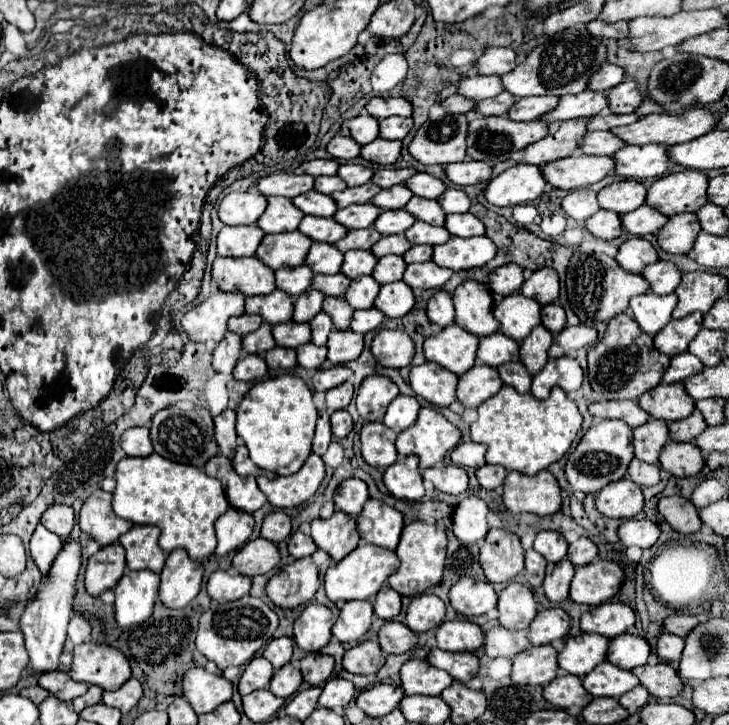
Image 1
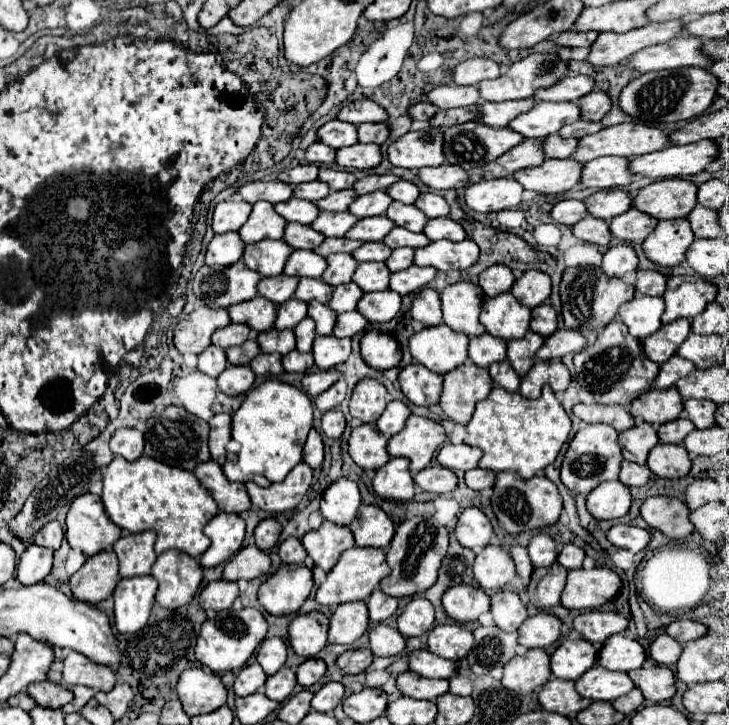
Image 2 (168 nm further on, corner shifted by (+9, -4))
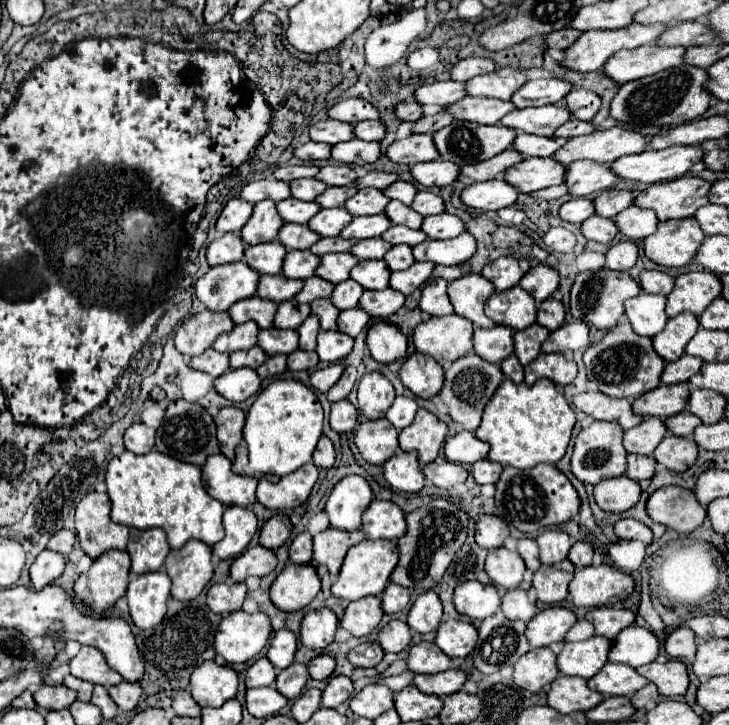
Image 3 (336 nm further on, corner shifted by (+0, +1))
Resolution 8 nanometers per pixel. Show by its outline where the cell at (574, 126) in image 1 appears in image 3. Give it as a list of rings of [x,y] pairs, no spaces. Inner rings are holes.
[[[509,147],[503,153],[487,159],[487,161],[479,161],[479,163],[473,163],[473,165],[463,165],[461,167],[461,179],[469,177],[471,181],[489,181],[489,179],[495,179],[497,175],[501,175],[511,165],[519,163],[521,159],[523,157],[517,155],[513,151],[513,147]]]

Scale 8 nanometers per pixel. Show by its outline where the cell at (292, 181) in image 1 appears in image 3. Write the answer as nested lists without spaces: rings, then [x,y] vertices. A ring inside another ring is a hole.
[[[261,179],[261,181],[251,181],[249,185],[243,187],[241,191],[241,199],[245,199],[247,203],[255,205],[263,199],[271,199],[271,201],[281,201],[291,197],[289,185],[285,181],[277,181],[277,179]]]

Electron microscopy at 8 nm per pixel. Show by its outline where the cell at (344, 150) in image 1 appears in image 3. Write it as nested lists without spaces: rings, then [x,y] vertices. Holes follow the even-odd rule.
[[[309,141],[309,143],[301,145],[301,147],[295,147],[293,155],[299,157],[301,161],[321,161],[321,159],[329,159],[331,157],[331,147],[327,143]]]

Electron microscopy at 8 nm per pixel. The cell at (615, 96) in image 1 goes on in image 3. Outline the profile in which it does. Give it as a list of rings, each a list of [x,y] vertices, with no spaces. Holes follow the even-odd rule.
[[[573,89],[565,97],[565,107],[569,107],[569,113],[581,121],[591,121],[599,105],[601,105],[599,95],[593,95],[591,91],[585,89]]]

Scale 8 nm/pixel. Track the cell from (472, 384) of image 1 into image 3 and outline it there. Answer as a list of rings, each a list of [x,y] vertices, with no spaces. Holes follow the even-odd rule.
[[[467,353],[465,357],[457,359],[445,369],[445,385],[439,391],[439,399],[449,407],[449,415],[455,423],[459,423],[465,431],[475,431],[481,423],[485,405],[489,403],[501,381],[503,381],[503,373],[499,365],[485,361],[475,353]]]

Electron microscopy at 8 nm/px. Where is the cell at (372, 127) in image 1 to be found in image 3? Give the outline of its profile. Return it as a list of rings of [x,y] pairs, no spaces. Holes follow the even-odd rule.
[[[325,119],[319,121],[315,125],[311,125],[309,129],[309,137],[313,141],[321,141],[321,143],[329,143],[329,145],[337,145],[343,141],[353,139],[353,127],[349,123],[341,123],[341,121],[333,121],[333,119]]]

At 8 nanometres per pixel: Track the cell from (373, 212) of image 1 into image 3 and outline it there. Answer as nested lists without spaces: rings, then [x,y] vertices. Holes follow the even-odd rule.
[[[343,207],[341,209],[319,209],[319,213],[313,215],[307,225],[311,231],[315,231],[321,237],[337,237],[351,219],[353,217]]]

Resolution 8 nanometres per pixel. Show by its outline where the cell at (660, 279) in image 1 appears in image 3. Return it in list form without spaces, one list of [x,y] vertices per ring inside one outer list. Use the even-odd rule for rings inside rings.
[[[643,271],[639,275],[639,285],[645,293],[669,295],[673,289],[673,277],[669,277],[663,271]]]

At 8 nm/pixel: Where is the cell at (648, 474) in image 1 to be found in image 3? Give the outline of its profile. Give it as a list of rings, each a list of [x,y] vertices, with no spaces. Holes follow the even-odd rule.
[[[627,455],[627,477],[641,481],[651,479],[655,473],[655,459],[645,455]]]

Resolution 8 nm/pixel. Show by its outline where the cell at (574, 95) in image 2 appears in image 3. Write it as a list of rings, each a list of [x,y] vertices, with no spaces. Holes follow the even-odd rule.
[[[535,79],[527,81],[519,91],[513,93],[509,99],[517,109],[525,107],[541,107],[541,105],[553,105],[563,101],[563,97],[571,91],[569,83],[559,79]]]

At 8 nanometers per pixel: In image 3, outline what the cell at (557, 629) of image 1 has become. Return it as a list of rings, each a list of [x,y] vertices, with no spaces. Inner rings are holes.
[[[545,607],[527,623],[525,637],[529,639],[531,647],[547,647],[543,643],[563,641],[575,621],[575,613],[565,607]]]

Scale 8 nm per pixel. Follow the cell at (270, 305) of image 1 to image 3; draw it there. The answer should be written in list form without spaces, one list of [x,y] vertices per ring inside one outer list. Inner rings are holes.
[[[257,297],[241,299],[227,309],[235,325],[241,325],[245,321],[255,321],[259,329],[269,329],[273,325],[275,311],[277,311],[277,303],[269,303],[267,299],[257,299]]]

